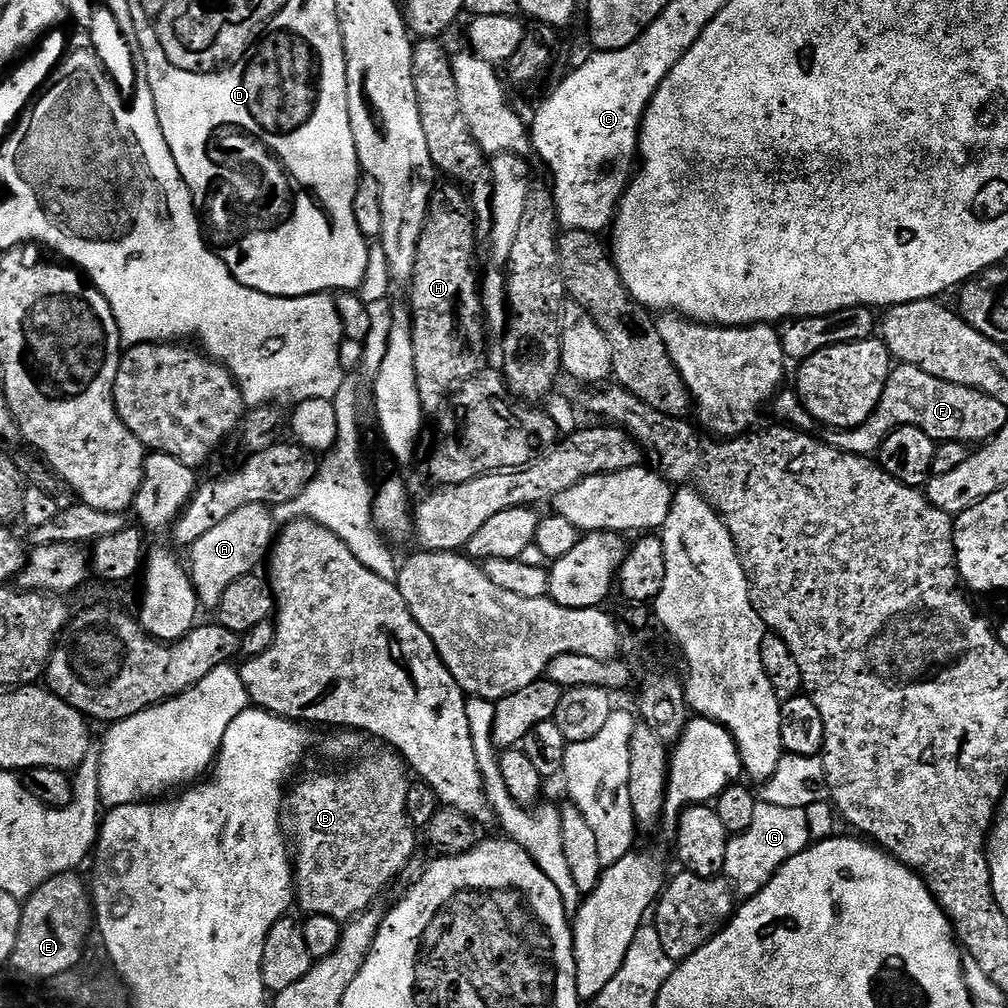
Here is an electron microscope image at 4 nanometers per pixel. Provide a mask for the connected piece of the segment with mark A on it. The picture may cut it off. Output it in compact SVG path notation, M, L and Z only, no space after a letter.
M255 504L242 506L242 510L230 514L218 526L211 528L203 538L198 538L198 542L190 546L192 552L190 575L192 584L196 588L199 607L204 610L219 609L222 594L226 594L230 582L255 573L259 569L256 567L259 566L263 556L265 559L270 541L277 532L278 527L274 524L271 507L266 504Z

